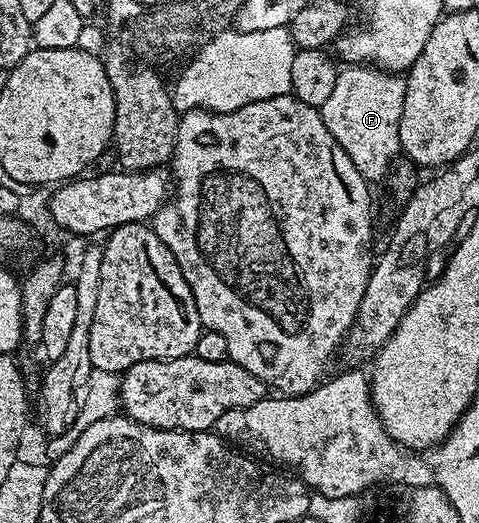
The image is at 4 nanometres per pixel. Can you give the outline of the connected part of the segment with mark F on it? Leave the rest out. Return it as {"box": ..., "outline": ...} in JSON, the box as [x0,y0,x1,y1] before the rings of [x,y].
{"box":[320,65,406,183],"outline":[[[350,65],[343,68],[336,79],[336,88],[328,103],[320,106],[324,119],[324,127],[332,131],[332,139],[344,147],[348,159],[356,163],[356,171],[364,175],[368,183],[375,183],[395,164],[394,156],[399,156],[402,144],[400,143],[400,115],[404,111],[404,91],[406,90],[405,76],[397,73],[388,73],[384,69],[376,69],[372,65]]]}

